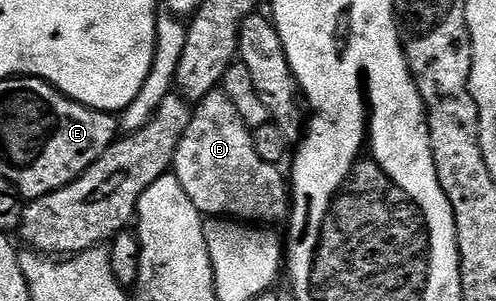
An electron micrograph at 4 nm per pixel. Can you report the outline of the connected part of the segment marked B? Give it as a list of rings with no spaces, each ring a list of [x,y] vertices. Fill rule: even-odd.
[[[221,91],[210,93],[193,106],[188,131],[184,131],[180,147],[176,147],[172,175],[180,187],[184,187],[184,195],[192,199],[196,211],[207,218],[224,217],[259,227],[274,227],[277,221],[285,222],[290,216],[290,190],[283,170],[272,163],[264,163],[264,159],[256,155],[252,130],[240,119],[240,111],[232,107],[228,95]]]

